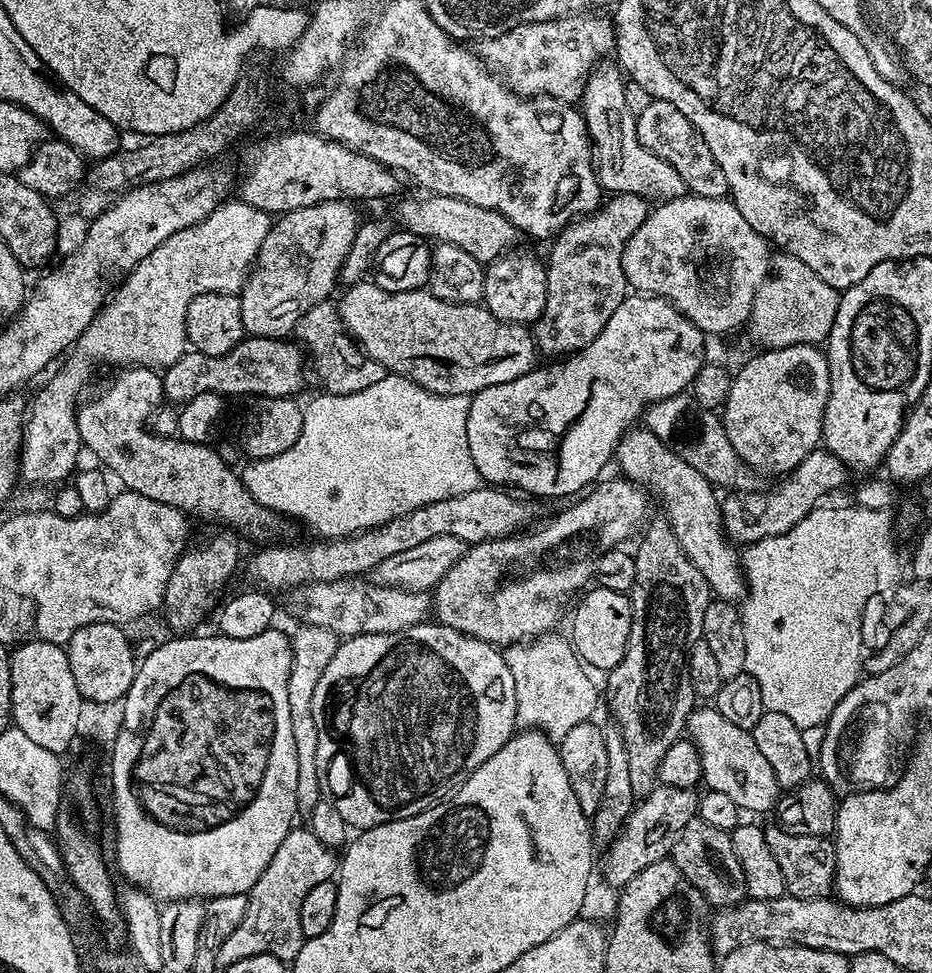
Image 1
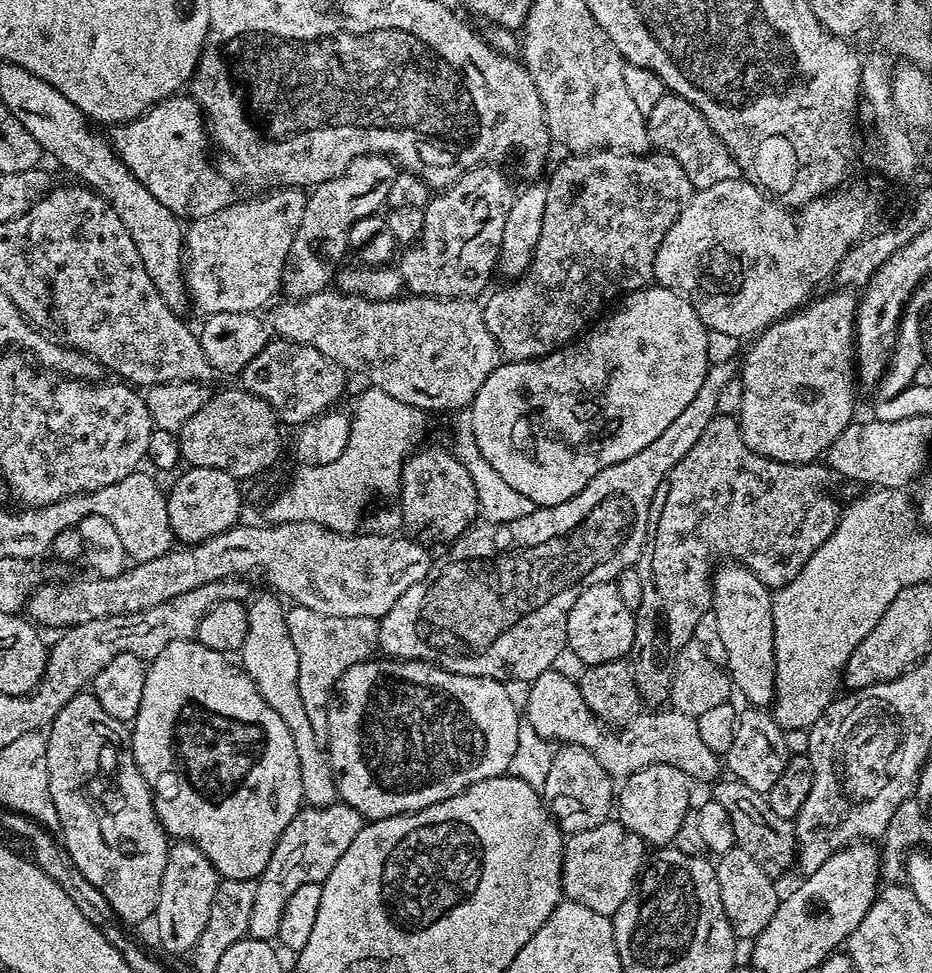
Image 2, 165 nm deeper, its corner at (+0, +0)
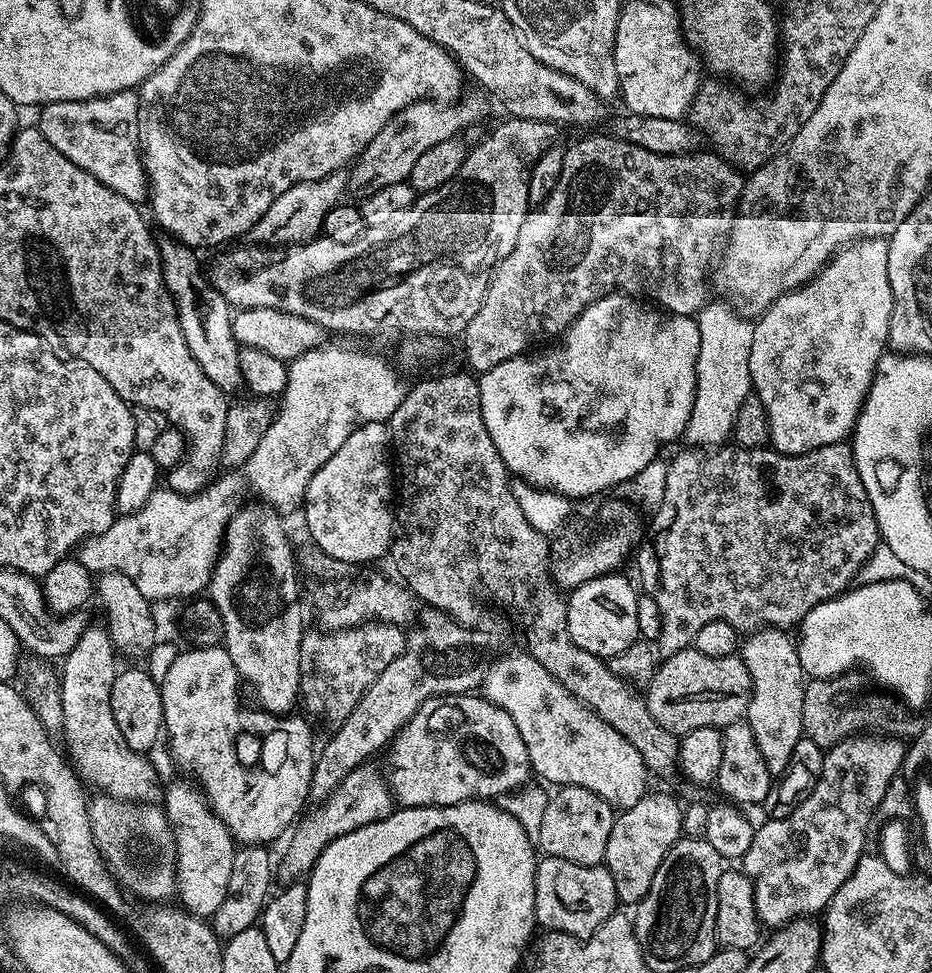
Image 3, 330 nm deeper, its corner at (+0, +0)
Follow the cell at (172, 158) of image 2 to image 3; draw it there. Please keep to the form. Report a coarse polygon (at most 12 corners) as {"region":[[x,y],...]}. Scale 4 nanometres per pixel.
{"region":[[135,91],[39,109],[40,132],[132,204],[149,199]]}

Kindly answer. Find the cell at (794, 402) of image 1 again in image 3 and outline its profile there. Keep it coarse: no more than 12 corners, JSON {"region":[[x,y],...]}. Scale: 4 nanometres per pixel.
{"region":[[887,239],[754,324],[775,451],[851,437],[888,348]]}

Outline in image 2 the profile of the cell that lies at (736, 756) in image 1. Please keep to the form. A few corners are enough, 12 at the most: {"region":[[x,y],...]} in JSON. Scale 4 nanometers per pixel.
{"region":[[531,681],[526,720],[540,736],[586,746],[613,778],[678,766],[721,775],[695,716],[652,710],[609,728],[579,683]]}

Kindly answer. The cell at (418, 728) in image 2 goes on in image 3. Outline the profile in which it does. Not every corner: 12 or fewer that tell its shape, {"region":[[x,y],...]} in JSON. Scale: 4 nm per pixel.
{"region":[[435,696],[386,749],[395,803],[441,808],[529,783],[514,718]]}

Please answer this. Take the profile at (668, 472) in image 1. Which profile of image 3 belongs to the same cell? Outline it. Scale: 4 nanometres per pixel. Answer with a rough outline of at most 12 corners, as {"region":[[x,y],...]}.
{"region":[[778,628],[743,637],[746,719],[773,778],[804,735],[806,677]]}

